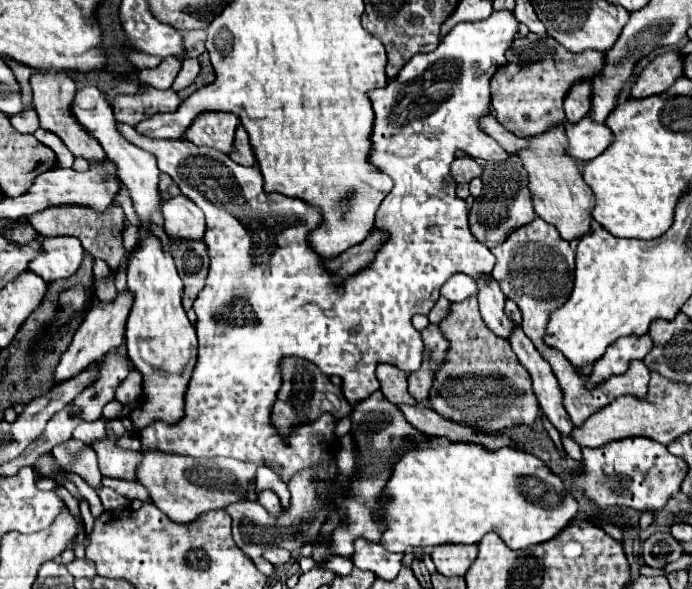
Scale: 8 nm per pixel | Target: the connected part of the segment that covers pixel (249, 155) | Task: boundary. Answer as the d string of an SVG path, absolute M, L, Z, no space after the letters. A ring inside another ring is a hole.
M239 124L237 126L237 134L235 134L235 146L233 150L229 152L229 158L239 162L241 166L255 166L257 160L255 160L255 154L251 150L251 144L249 144L249 136L247 136L247 130Z

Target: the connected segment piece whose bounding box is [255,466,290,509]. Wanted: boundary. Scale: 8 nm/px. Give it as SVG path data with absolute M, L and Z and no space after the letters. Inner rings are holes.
M262 466L256 473L256 492L261 490L270 489L275 492L280 500L284 509L288 509L290 506L290 492L287 484L282 482L277 474L270 468Z

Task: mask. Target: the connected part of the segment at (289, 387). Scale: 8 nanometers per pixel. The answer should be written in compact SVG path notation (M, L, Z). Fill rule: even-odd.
M287 358L283 362L283 386L279 390L279 398L275 402L275 424L291 426L291 422L311 422L321 412L335 414L337 420L347 416L353 406L347 404L339 386L335 386L329 376L319 372L319 368L303 358Z

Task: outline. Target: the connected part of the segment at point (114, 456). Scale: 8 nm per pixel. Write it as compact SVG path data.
M107 430L105 440L93 442L93 450L99 458L99 470L103 476L119 478L119 480L135 480L135 470L139 466L139 452L119 450L115 446L117 436Z

